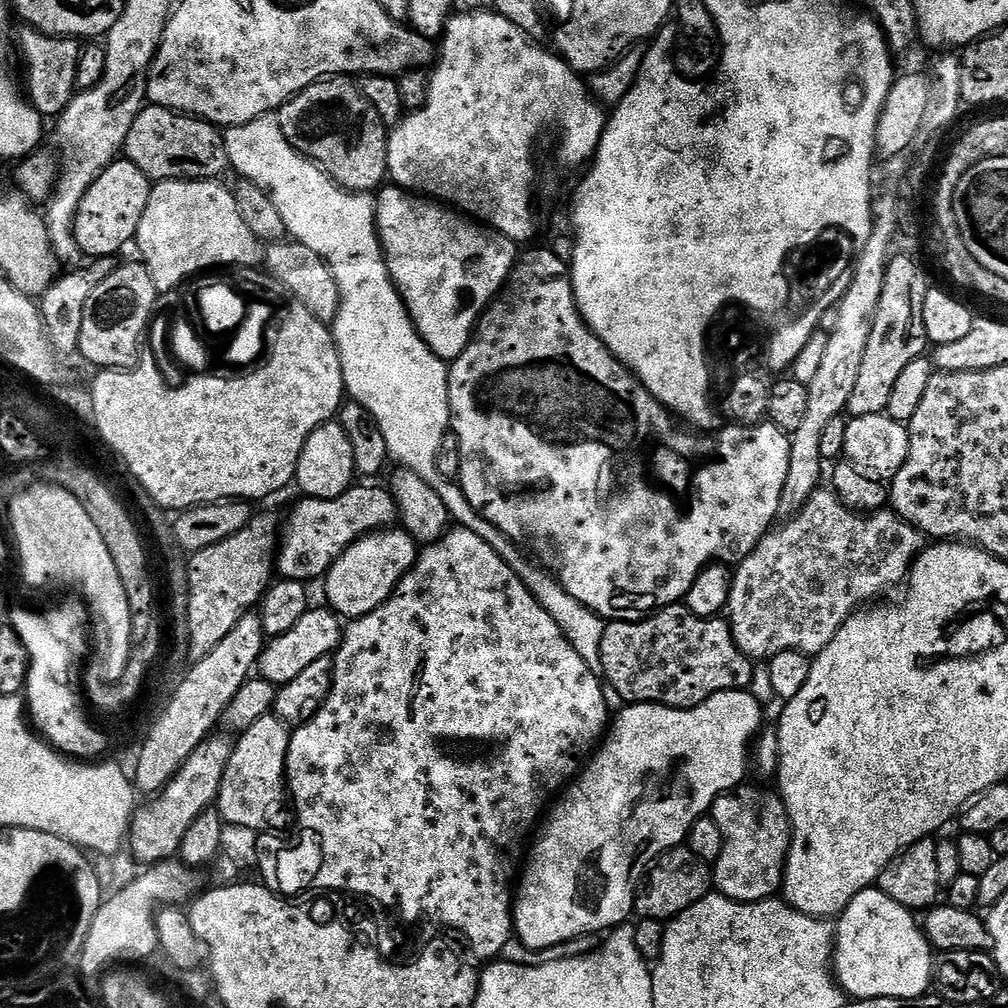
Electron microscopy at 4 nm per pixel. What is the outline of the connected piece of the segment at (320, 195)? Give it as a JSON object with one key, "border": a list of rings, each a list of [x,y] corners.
{"border":[[[269,114],[258,118],[254,122],[246,122],[242,126],[234,126],[227,129],[226,143],[228,145],[228,157],[235,171],[244,172],[240,173],[243,179],[254,182],[254,186],[258,186],[258,190],[265,192],[270,198],[270,202],[274,202],[274,207],[278,209],[278,214],[282,214],[282,222],[286,222],[288,236],[302,246],[310,246],[310,250],[314,250],[314,254],[318,254],[318,258],[322,258],[328,263],[328,269],[334,274],[336,285],[340,291],[340,309],[334,321],[334,335],[336,337],[336,349],[342,362],[342,374],[344,375],[344,387],[347,395],[355,403],[361,404],[374,418],[374,422],[378,422],[378,430],[382,430],[382,438],[386,438],[389,457],[395,463],[397,460],[400,463],[397,465],[401,469],[418,474],[418,478],[422,479],[422,474],[419,474],[419,472],[433,472],[436,468],[436,459],[438,458],[438,450],[442,446],[442,438],[448,433],[452,423],[452,411],[448,405],[449,365],[445,361],[439,360],[434,354],[434,350],[430,350],[430,346],[426,346],[426,342],[418,334],[418,330],[414,326],[414,322],[404,305],[404,299],[400,297],[396,283],[392,281],[392,276],[388,273],[388,264],[384,261],[384,248],[380,244],[380,231],[376,225],[375,199],[371,195],[362,192],[348,192],[345,188],[339,188],[326,175],[320,165],[315,164],[312,160],[308,160],[298,150],[294,150],[294,146],[290,146],[290,142],[287,140],[286,134],[282,134],[279,115]]]}

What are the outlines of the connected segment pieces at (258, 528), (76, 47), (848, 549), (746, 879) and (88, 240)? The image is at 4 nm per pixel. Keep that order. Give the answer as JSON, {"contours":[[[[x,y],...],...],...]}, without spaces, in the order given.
{"contours":[[[[253,515],[250,523],[238,534],[226,538],[226,542],[214,542],[214,546],[206,546],[206,550],[198,550],[191,553],[187,561],[189,570],[189,606],[186,609],[188,615],[188,654],[187,659],[195,662],[206,658],[238,622],[249,615],[263,601],[265,592],[274,583],[274,573],[276,572],[276,557],[278,555],[278,545],[282,535],[282,520],[276,516]]],[[[24,26],[21,29],[20,56],[24,59],[22,84],[26,89],[26,99],[35,106],[41,116],[59,118],[77,91],[76,75],[80,61],[81,41],[63,36],[47,36],[37,28]]],[[[818,490],[810,498],[810,502],[806,502],[806,506],[800,512],[795,513],[784,525],[773,527],[758,542],[758,546],[744,560],[741,560],[735,569],[732,577],[732,589],[730,590],[730,598],[726,609],[726,619],[732,626],[732,640],[741,648],[744,655],[753,662],[767,662],[773,656],[782,654],[786,650],[794,650],[809,658],[814,658],[822,650],[826,650],[826,646],[830,646],[830,642],[834,638],[834,634],[838,634],[838,630],[852,617],[852,613],[863,609],[865,606],[871,605],[879,596],[887,594],[891,588],[896,588],[905,583],[908,579],[908,573],[912,571],[912,563],[915,562],[917,556],[924,551],[926,547],[926,537],[924,533],[918,531],[913,524],[907,524],[901,516],[896,515],[891,510],[881,510],[871,514],[861,514],[853,512],[851,508],[847,508],[840,501],[835,491]]],[[[741,786],[722,794],[712,804],[711,818],[722,830],[722,854],[714,865],[714,888],[717,893],[743,904],[773,899],[781,891],[784,882],[784,867],[792,845],[792,824],[783,800],[775,791],[763,792],[760,788]]],[[[117,158],[108,164],[90,190],[86,190],[78,206],[72,233],[76,235],[79,249],[88,258],[99,258],[116,256],[127,244],[131,245],[136,239],[138,222],[142,222],[142,214],[146,214],[146,202],[150,202],[152,185],[153,181],[126,158]]]]}

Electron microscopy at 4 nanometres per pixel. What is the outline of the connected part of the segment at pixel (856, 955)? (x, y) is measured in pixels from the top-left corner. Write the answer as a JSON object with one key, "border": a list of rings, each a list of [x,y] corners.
{"border":[[[873,886],[862,890],[852,899],[850,906],[846,906],[846,910],[841,912],[834,924],[834,951],[832,954],[832,966],[836,983],[844,989],[845,993],[853,1001],[858,1000],[916,1000],[918,997],[925,995],[929,991],[930,985],[934,980],[934,949],[925,938],[921,925],[918,923],[911,911],[903,908],[898,902],[894,902],[894,898],[890,898],[882,891],[879,886]]]}

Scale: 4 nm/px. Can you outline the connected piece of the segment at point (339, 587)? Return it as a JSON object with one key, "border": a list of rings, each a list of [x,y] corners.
{"border":[[[403,530],[371,532],[354,546],[350,546],[334,562],[334,566],[323,577],[324,596],[327,607],[337,616],[351,622],[378,610],[394,594],[402,578],[416,564],[418,543],[410,533]]]}

